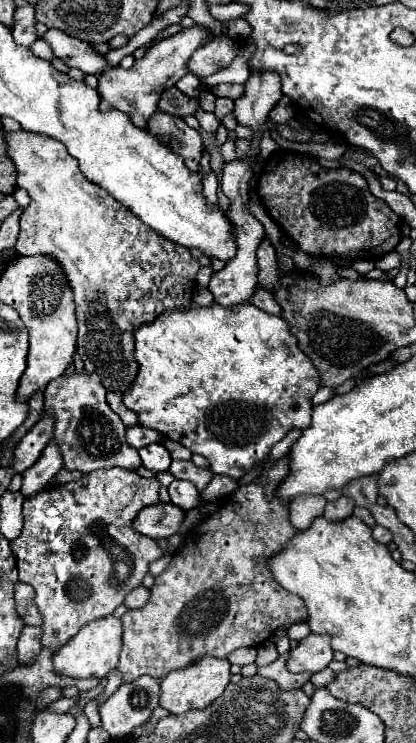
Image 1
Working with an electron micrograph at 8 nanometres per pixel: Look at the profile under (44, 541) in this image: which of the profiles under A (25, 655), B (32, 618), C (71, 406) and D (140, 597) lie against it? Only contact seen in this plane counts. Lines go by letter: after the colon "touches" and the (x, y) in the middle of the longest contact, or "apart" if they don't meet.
A: touches (41, 637)
B: touches (34, 598)
C: touches (110, 468)
D: touches (129, 592)

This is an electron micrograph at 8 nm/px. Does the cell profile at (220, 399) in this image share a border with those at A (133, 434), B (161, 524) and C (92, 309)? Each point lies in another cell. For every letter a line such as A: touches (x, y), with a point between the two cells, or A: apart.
A: touches (152, 429)
B: apart
C: touches (134, 342)

